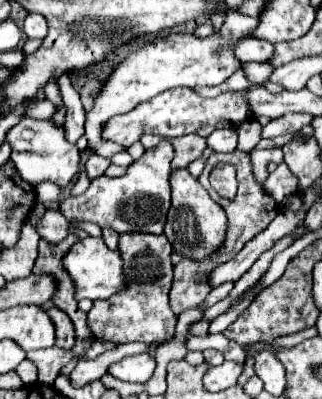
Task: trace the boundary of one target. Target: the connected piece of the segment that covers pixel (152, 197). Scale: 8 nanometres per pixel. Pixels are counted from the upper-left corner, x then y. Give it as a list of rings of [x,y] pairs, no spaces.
[[[161,140],[155,148],[145,150],[145,154],[135,160],[127,174],[121,178],[109,178],[109,176],[99,176],[95,180],[91,180],[91,186],[87,188],[87,192],[83,192],[81,196],[71,196],[67,200],[63,200],[61,212],[67,220],[87,220],[87,222],[95,222],[101,228],[109,226],[115,232],[149,232],[149,234],[163,234],[163,226],[165,226],[165,216],[171,204],[171,188],[169,188],[169,176],[171,176],[171,166],[169,162],[173,160],[173,150],[171,150],[171,142],[169,140]]]

